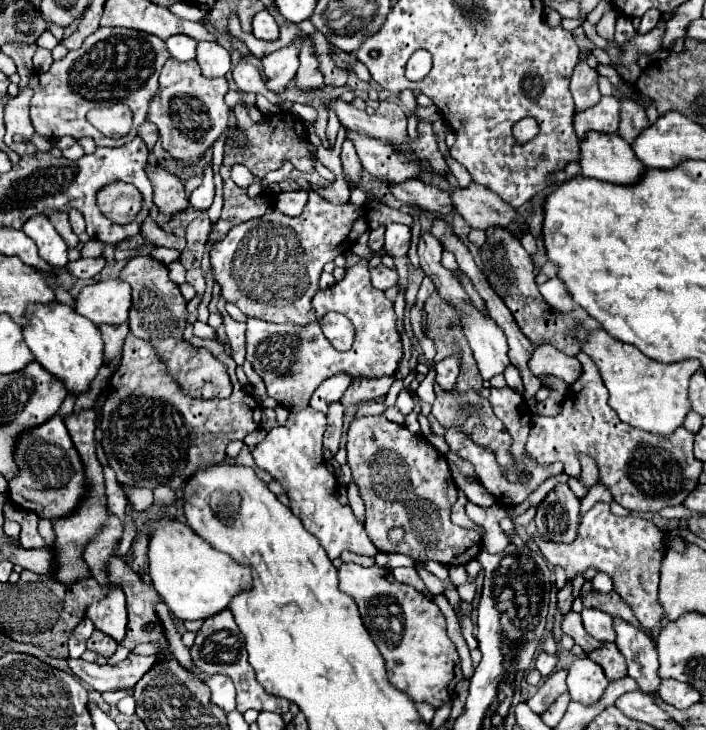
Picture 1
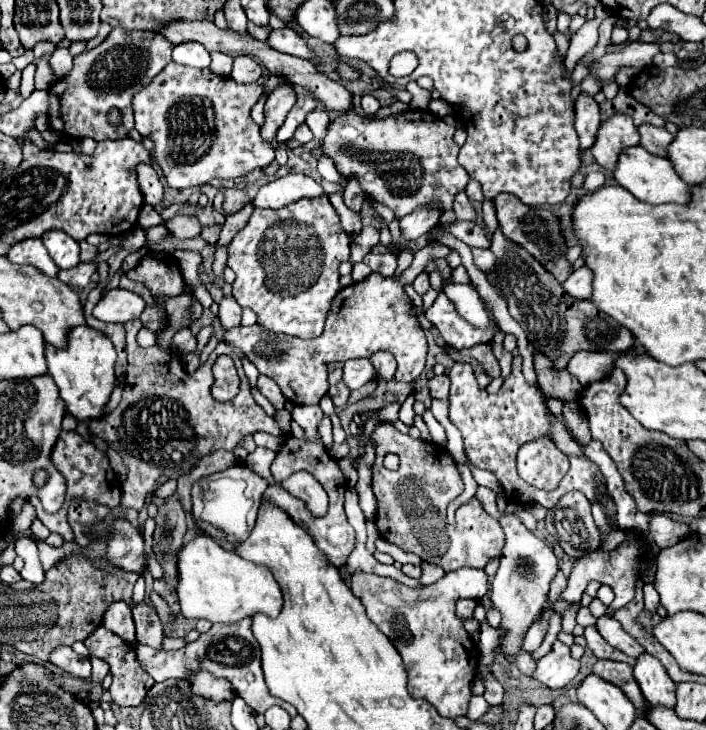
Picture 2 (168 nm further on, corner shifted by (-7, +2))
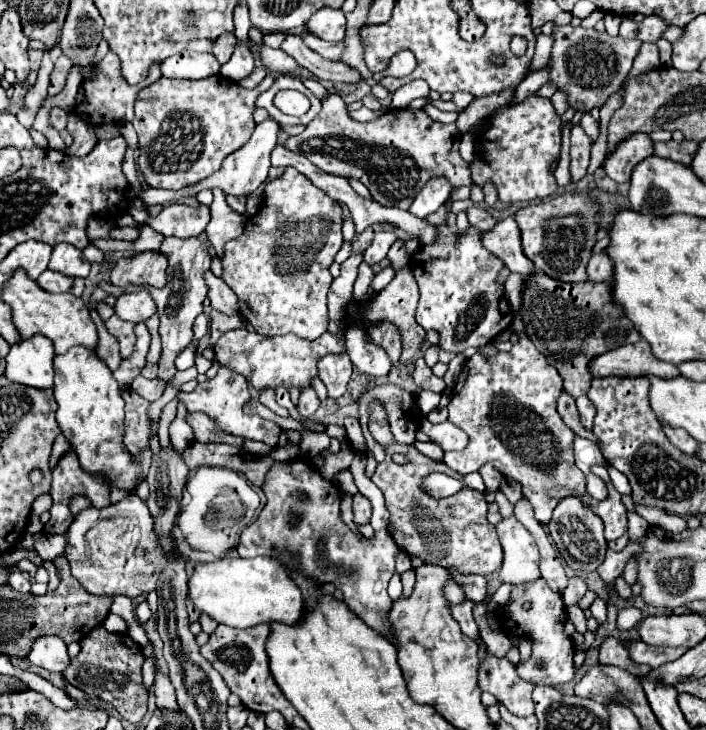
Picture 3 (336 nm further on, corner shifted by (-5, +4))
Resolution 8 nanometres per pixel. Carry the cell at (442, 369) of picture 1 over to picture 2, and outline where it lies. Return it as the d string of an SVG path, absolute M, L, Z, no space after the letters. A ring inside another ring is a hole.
M521 356L513 358L513 370L511 370L509 378L504 380L500 390L492 396L479 388L473 368L469 364L453 364L453 368L449 370L449 380L451 383L449 420L463 434L467 458L477 468L493 472L497 476L497 480L501 482L505 496L511 502L517 502L517 504L537 502L545 508L553 508L557 504L557 500L565 492L571 492L571 490L581 490L591 502L597 500L595 488L597 488L597 480L603 480L603 476L593 462L583 460L583 458L569 458L569 472L565 474L565 478L553 492L529 486L525 480L519 478L519 474L515 470L515 454L517 454L519 446L529 440L549 434L545 398L541 396L541 392L537 388L533 388L525 382L525 378L521 374Z

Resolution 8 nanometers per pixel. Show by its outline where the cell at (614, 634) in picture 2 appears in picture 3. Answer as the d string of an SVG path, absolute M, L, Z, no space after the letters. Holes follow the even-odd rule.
M625 642L625 648L629 650L631 658L637 664L649 664L651 668L663 666L665 662L677 660L687 648L659 648L659 646L645 646L645 642Z

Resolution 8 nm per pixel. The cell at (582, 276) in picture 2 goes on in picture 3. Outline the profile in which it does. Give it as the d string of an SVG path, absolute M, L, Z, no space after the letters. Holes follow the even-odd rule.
M599 252L599 254L593 254L589 266L587 266L587 274L589 274L589 280L613 280L613 260L609 258L609 254Z

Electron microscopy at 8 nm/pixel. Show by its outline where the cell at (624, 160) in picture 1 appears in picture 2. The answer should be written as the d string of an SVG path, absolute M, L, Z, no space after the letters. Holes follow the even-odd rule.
M643 146L623 150L619 154L613 176L619 186L629 190L641 202L647 202L647 204L665 204L665 202L687 204L689 202L689 186L677 176L677 172L671 168L671 162L667 158L661 158L643 150Z

